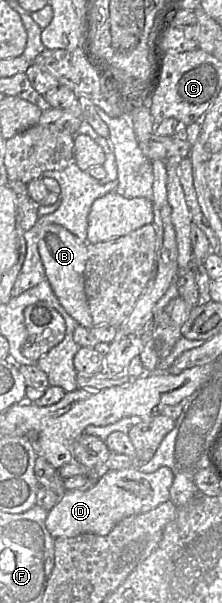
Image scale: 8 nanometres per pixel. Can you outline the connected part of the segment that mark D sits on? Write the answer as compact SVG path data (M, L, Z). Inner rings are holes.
M133 467L108 471L87 490L70 490L48 511L45 525L54 539L84 533L107 535L122 519L148 512L170 499L174 475L168 467L143 473Z

